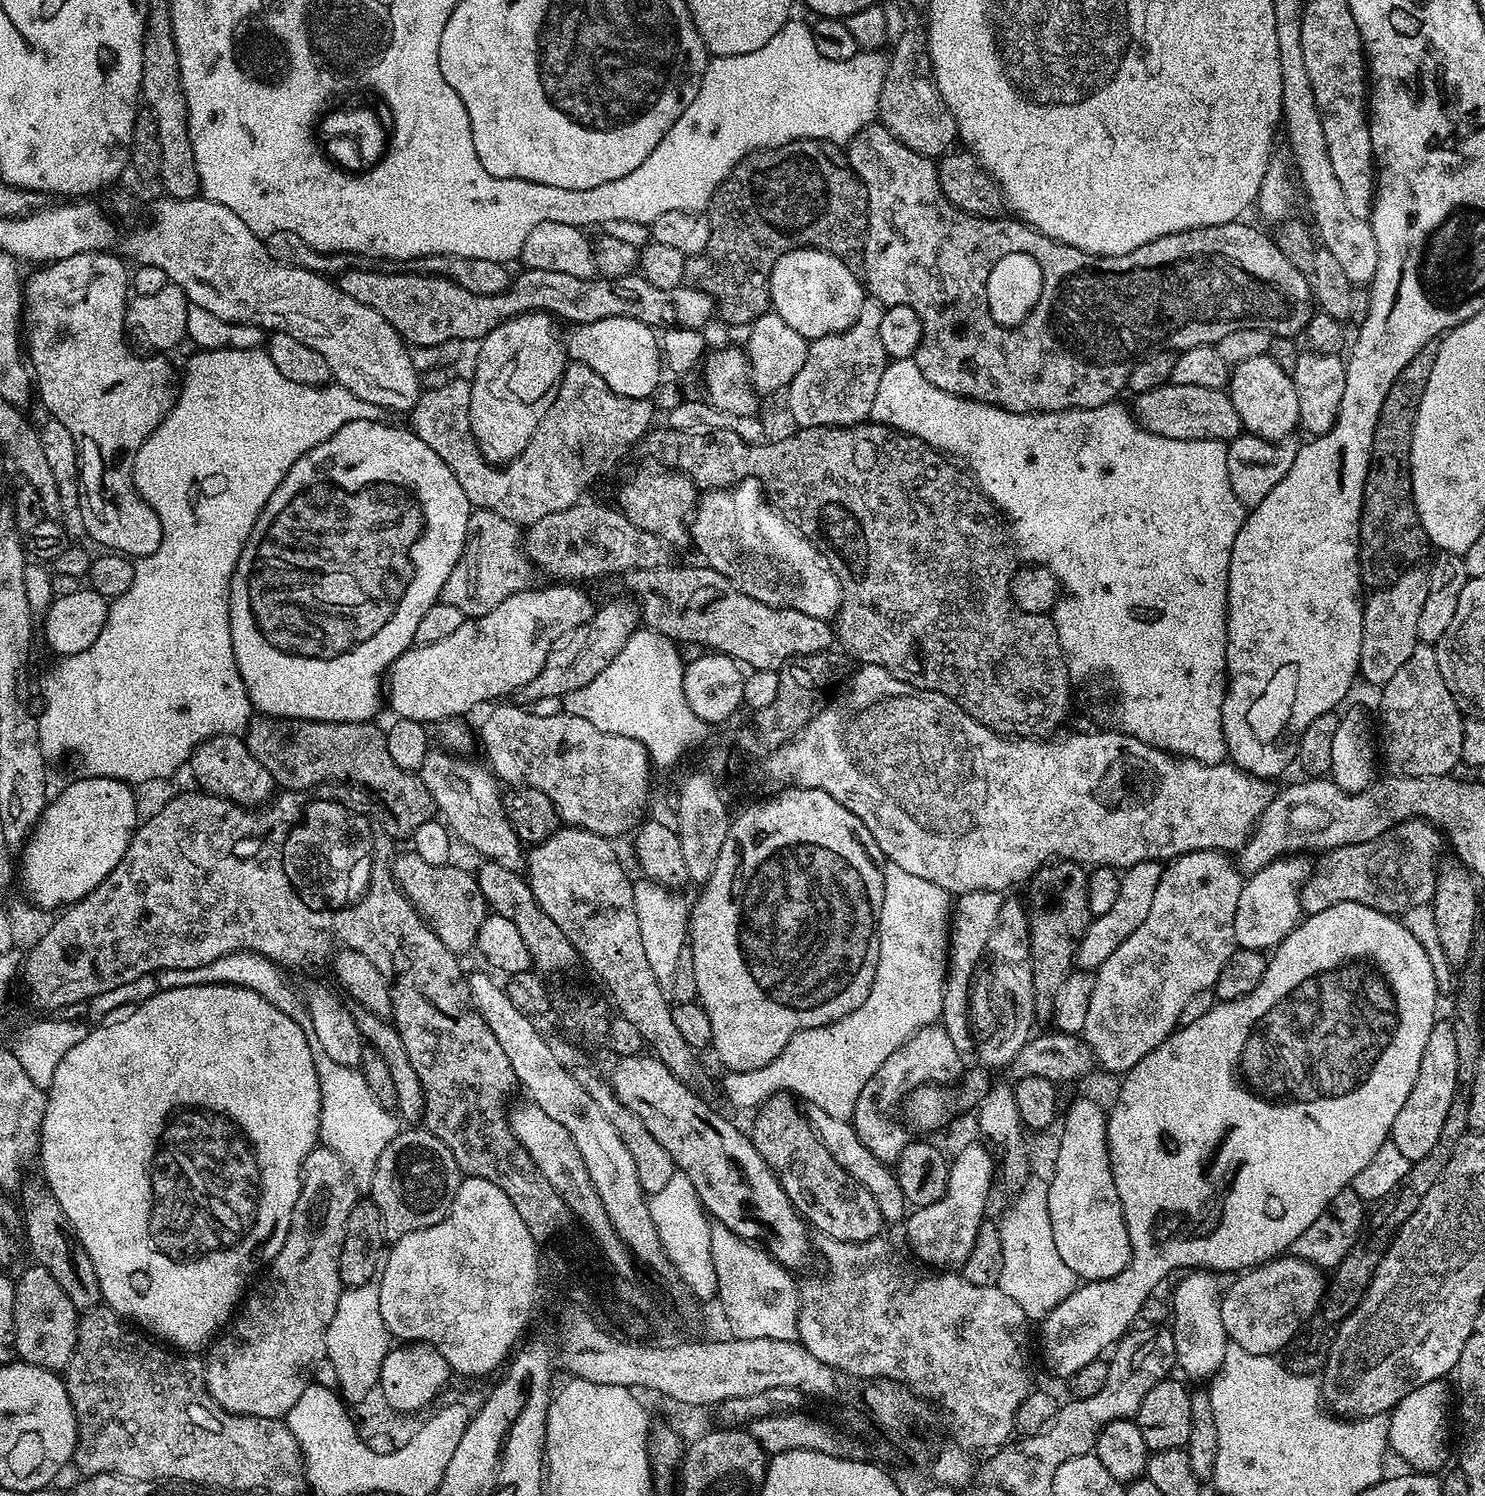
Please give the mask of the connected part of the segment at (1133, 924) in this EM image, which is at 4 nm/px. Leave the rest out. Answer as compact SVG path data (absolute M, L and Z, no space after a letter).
M1143 860L1134 866L1123 869L1120 876L1120 885L1118 886L1118 898L1115 899L1114 906L1106 914L1093 916L1092 921L1088 923L1086 934L1082 934L1079 944L1076 945L1075 963L1084 970L1095 970L1142 926L1146 918L1146 913L1150 910L1150 902L1154 890L1160 881L1162 864L1159 860Z

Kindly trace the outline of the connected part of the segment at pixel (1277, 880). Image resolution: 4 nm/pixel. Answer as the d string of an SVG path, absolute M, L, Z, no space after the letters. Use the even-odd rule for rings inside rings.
M1300 854L1295 858L1278 859L1245 879L1234 910L1234 938L1239 947L1259 952L1272 950L1295 930L1302 919L1300 886L1308 879L1313 867L1313 861Z

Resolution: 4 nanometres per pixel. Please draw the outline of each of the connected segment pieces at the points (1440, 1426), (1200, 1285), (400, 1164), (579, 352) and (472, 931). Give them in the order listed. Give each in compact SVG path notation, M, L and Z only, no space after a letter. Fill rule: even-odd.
M1438 1379L1418 1386L1388 1416L1389 1449L1420 1474L1439 1473L1448 1456L1448 1388L1444 1383Z
M1192 1270L1180 1278L1172 1292L1172 1321L1170 1321L1176 1351L1176 1368L1184 1371L1183 1375L1189 1381L1192 1379L1208 1382L1222 1366L1230 1343L1226 1326L1222 1326L1220 1313L1222 1284L1220 1288L1219 1282L1216 1281L1219 1279L1207 1270Z
M423 1126L397 1131L390 1146L382 1150L378 1166L374 1166L370 1189L370 1199L382 1214L385 1237L394 1242L402 1234L442 1222L454 1202L454 1194L458 1194L461 1179L458 1162L454 1162L454 1154L450 1154L442 1138Z
M602 318L602 322L573 324L566 332L569 361L585 364L619 396L647 400L655 397L662 371L661 341L657 329L634 318Z
M416 851L391 861L392 877L396 885L423 916L428 927L450 951L463 954L476 948L478 930L486 915L486 903L477 877L464 868L455 868L452 862L434 866L424 862Z

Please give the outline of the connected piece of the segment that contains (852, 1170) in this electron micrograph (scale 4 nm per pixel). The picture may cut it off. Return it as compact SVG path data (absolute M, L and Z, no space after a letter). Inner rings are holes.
M809 1107L806 1115L808 1123L816 1131L820 1144L826 1146L826 1150L834 1158L834 1162L838 1162L838 1166L845 1168L858 1184L866 1190L870 1190L870 1194L874 1194L874 1202L878 1202L878 1210L884 1221L903 1221L906 1216L906 1211L904 1212L906 1201L896 1181L895 1171L887 1163L881 1162L877 1156L870 1154L870 1150L866 1150L862 1146L862 1142L857 1138L856 1131L848 1120L830 1118L830 1114L814 1107Z

